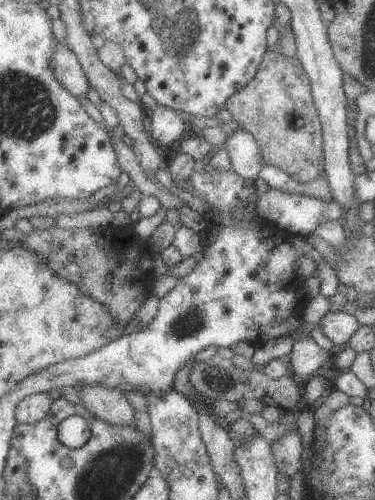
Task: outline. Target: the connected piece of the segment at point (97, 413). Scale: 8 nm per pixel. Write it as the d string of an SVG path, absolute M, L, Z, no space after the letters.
M88 385L79 389L82 390L83 406L97 420L118 427L135 429L137 426L135 408L121 389L104 387L103 385Z

